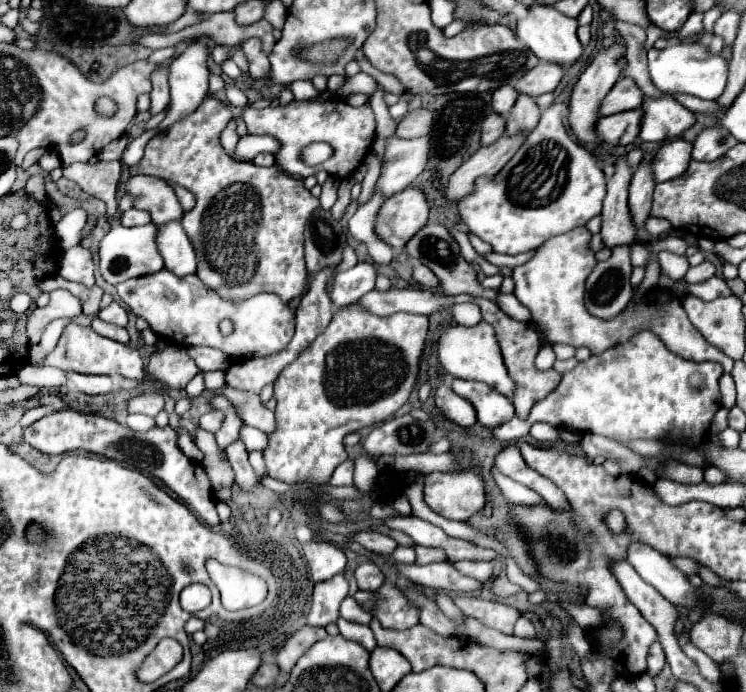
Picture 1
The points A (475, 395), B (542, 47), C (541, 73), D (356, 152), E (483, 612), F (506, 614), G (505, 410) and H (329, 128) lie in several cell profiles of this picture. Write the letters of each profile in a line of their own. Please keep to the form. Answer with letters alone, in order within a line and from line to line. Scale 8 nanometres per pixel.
A G
B
C
D H
E F

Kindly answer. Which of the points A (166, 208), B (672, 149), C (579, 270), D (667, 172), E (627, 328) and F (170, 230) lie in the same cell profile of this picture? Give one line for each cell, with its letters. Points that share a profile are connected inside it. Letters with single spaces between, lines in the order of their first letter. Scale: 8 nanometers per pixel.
A
B D
C E
F

